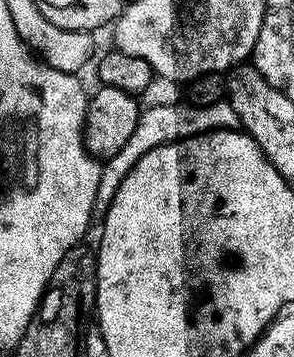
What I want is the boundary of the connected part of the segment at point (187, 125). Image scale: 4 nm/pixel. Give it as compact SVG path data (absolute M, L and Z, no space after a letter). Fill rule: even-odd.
M227 98L221 102L213 102L213 106L193 106L182 102L175 106L155 106L153 109L144 108L137 118L137 126L133 135L125 142L125 147L119 153L113 154L103 164L101 170L101 182L97 182L97 198L93 202L93 214L87 227L85 237L86 243L97 246L101 242L101 234L105 234L105 214L121 186L121 182L149 154L149 150L157 150L157 146L172 144L178 140L188 140L191 136L201 136L205 132L221 132L224 130L235 130L240 127L237 114Z

